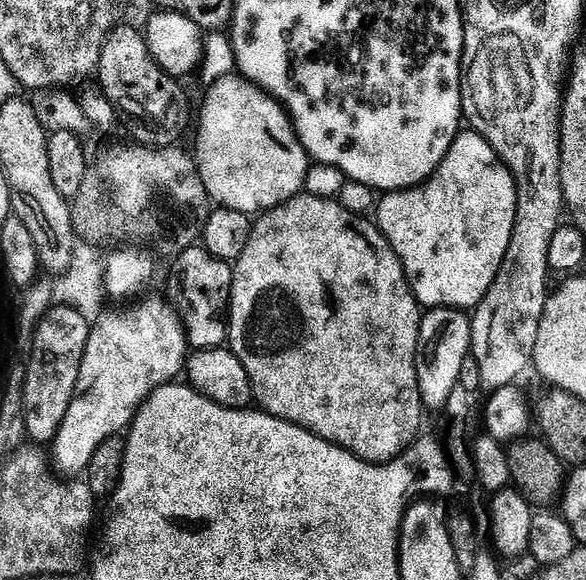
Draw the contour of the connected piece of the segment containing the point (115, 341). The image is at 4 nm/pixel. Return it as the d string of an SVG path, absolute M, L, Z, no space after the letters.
M153 298L130 310L110 309L92 323L93 330L88 331L89 342L86 344L85 355L82 356L81 377L77 379L78 391L73 395L73 402L57 433L57 438L61 441L61 458L81 458L81 454L85 454L85 458L95 458L97 449L108 438L115 437L120 430L121 433L128 431L141 405L153 391L180 379L177 378L180 374L182 377L191 347L176 309L168 301L165 302Z

